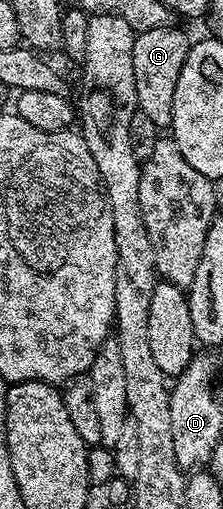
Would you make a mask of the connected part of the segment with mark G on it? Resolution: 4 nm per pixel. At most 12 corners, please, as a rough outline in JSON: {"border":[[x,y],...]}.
{"border":[[172,24],[137,33],[138,110],[172,126],[191,37]]}

